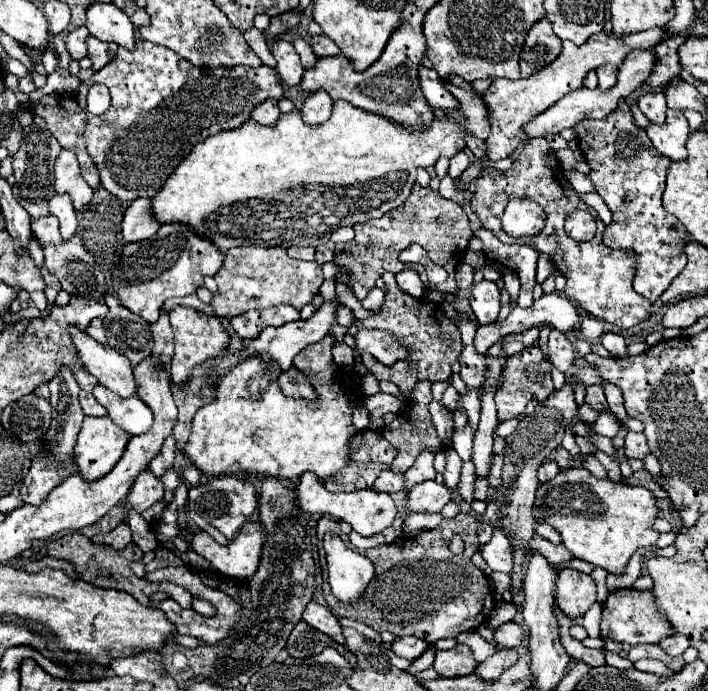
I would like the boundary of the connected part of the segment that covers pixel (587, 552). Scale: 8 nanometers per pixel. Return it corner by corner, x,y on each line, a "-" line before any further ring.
585,469
561,471
555,479
537,487
537,503
533,507
537,523
547,523
563,537
563,545
577,557
609,573
625,573
629,557
647,545
655,545
659,533
653,529
657,517
655,497
645,487
631,487
599,479

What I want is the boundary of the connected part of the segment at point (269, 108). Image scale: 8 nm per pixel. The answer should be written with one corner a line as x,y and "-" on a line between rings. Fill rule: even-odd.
267,99
265,103
261,103
261,105
257,105
253,109
251,119
257,121
257,123
261,123
261,125
275,125
277,119
279,119
279,115
281,115
281,111
279,111
277,101
275,99

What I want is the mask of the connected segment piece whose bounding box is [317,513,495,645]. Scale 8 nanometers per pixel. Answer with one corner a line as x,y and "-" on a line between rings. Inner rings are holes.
459,513
453,519
443,519
439,527
423,531
417,537
401,537
395,543
381,545
375,549
361,551
365,557
373,559
375,563
375,577
369,583
365,595
357,599
355,603
347,605
347,611
343,609
343,603
339,603
331,595
327,582
327,566
323,550
323,535
325,531
337,533
347,545
349,537
339,529
339,523
321,517
317,522
317,539
319,547
320,565
323,577
323,597
337,617
351,617
355,621
361,621
369,625
371,629
383,633
389,631
397,637
401,635
413,635
419,639
425,639
429,645
435,645
439,639
457,637
461,631
477,629
483,621
489,619
491,609
495,607
495,597
489,589
487,577
471,563
471,555
479,547
477,529
475,529
475,517
467,513
-
453,535
463,535
465,539
465,553
453,555
449,551
449,541

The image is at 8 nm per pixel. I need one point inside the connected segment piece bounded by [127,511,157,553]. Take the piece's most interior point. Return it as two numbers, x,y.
143,537

